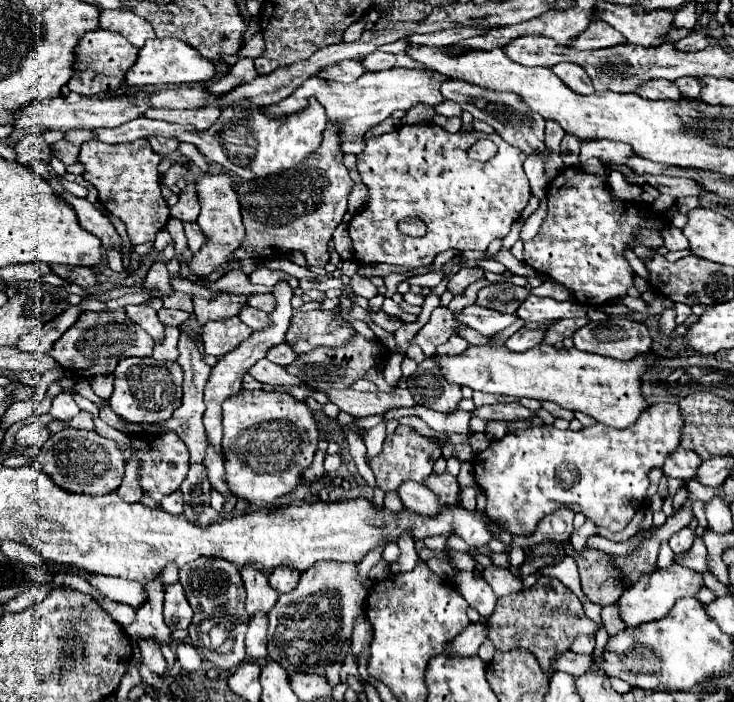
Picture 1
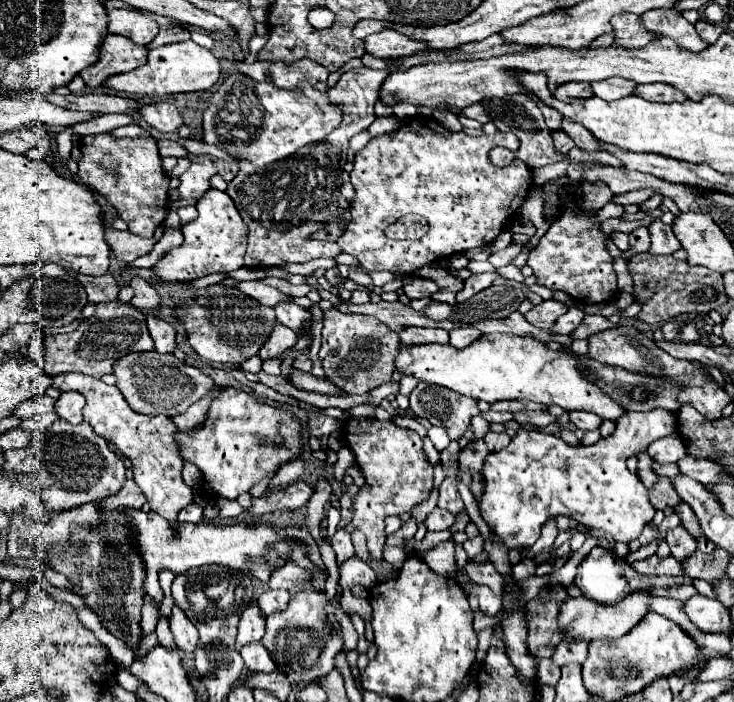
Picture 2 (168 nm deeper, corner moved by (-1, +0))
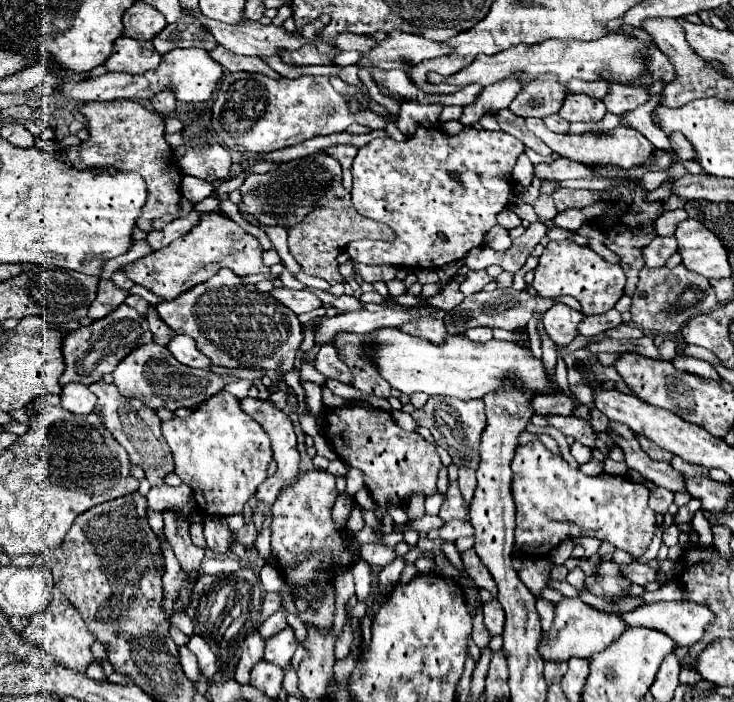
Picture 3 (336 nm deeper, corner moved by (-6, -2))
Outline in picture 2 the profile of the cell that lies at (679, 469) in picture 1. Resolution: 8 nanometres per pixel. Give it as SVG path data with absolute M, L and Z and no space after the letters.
M665 436L659 440L653 440L651 448L647 448L649 456L655 462L661 464L675 464L679 458L683 458L687 454L687 448L683 444L683 440L679 440L679 436Z

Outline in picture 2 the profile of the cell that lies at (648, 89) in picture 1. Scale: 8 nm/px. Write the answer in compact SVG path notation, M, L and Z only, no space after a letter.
M607 78L607 80L599 80L593 82L593 94L603 98L603 100L621 100L625 96L631 96L635 92L635 82L631 80L623 80L623 78Z

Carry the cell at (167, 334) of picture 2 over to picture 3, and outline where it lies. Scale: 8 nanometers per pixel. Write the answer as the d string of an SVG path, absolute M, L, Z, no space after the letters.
M176 334L176 336L172 336L172 338L168 340L168 346L166 346L166 348L172 352L172 356L174 356L178 362L182 362L182 364L186 364L186 366L204 368L204 370L208 370L208 366L210 366L208 358L204 358L204 354L200 354L200 352L196 350L196 342L192 342L192 338L188 338L186 334Z

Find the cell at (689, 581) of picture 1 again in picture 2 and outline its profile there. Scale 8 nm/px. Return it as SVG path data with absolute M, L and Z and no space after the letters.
M633 592L631 596L623 598L617 604L611 604L611 606L595 604L595 600L589 600L585 596L567 598L563 602L563 608L559 610L559 628L563 628L563 640L593 642L599 638L621 638L649 612L651 598L653 596L649 592Z

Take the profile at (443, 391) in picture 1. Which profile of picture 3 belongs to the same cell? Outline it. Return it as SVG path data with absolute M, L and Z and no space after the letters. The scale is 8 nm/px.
M430 396L426 406L412 412L412 418L426 426L436 442L448 450L452 460L456 464L476 468L476 454L478 454L478 442L480 442L480 430L484 430L484 402L472 400L472 402L460 402L458 398L444 398L444 396Z

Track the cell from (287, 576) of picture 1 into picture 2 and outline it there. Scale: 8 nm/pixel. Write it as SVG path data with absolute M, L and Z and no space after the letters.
M265 590L257 600L263 616L271 616L275 612L281 612L283 608L287 608L287 602L289 602L287 590Z

